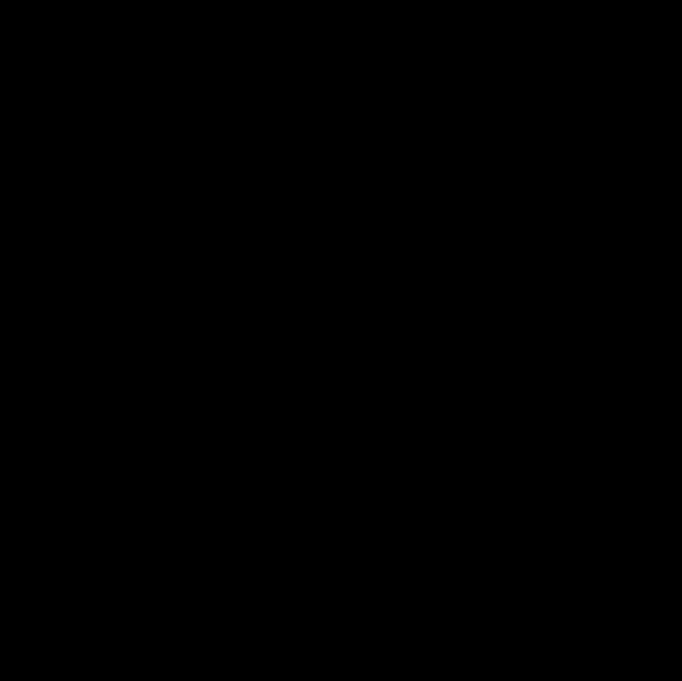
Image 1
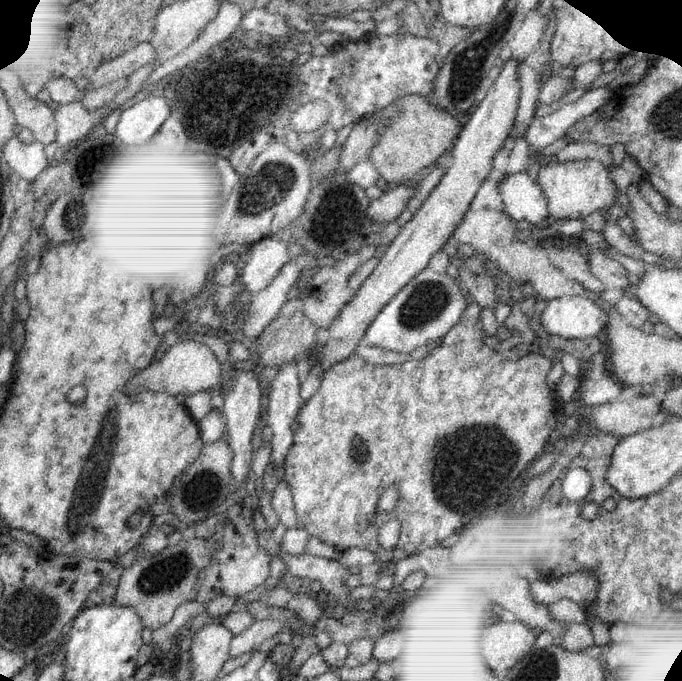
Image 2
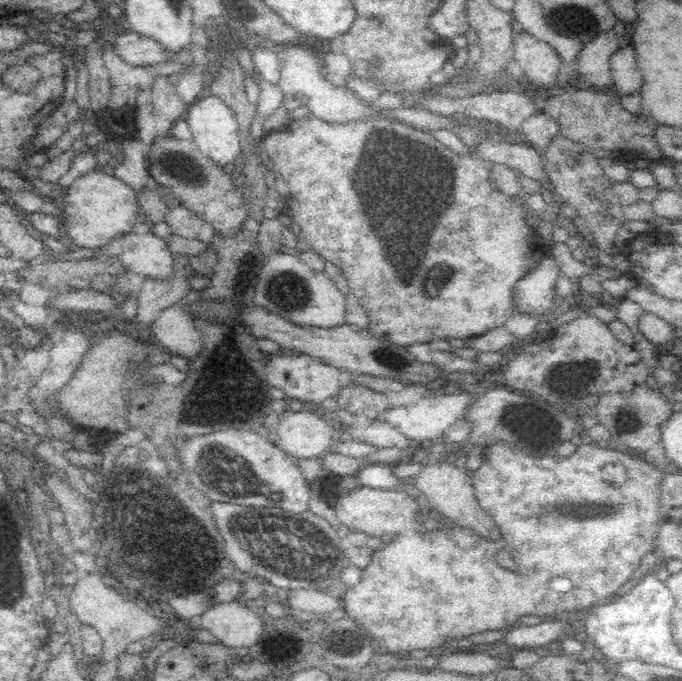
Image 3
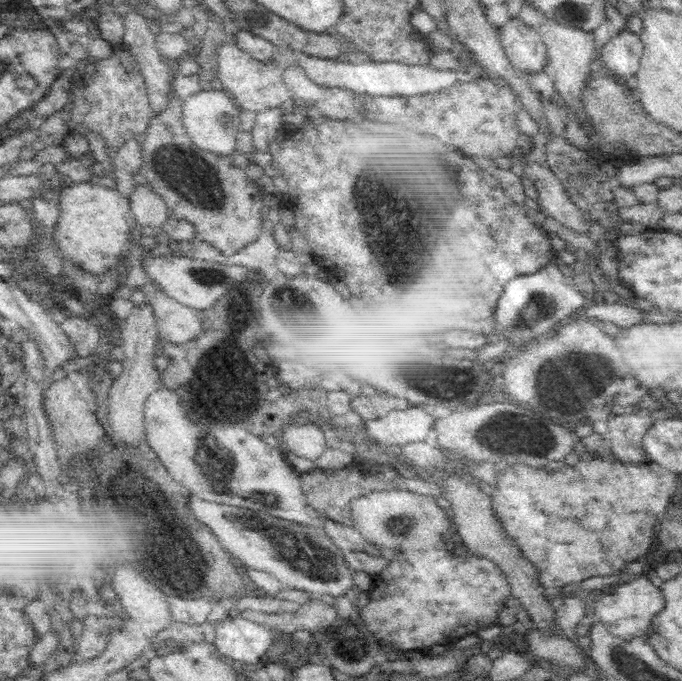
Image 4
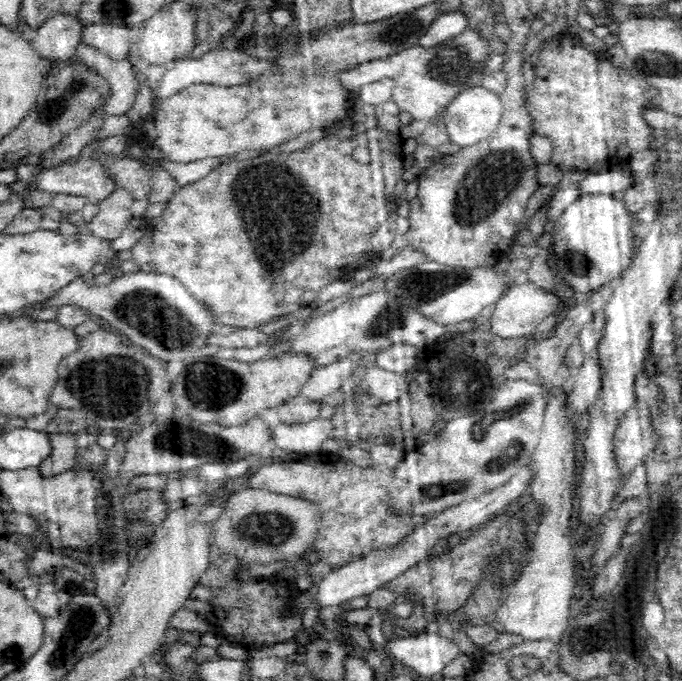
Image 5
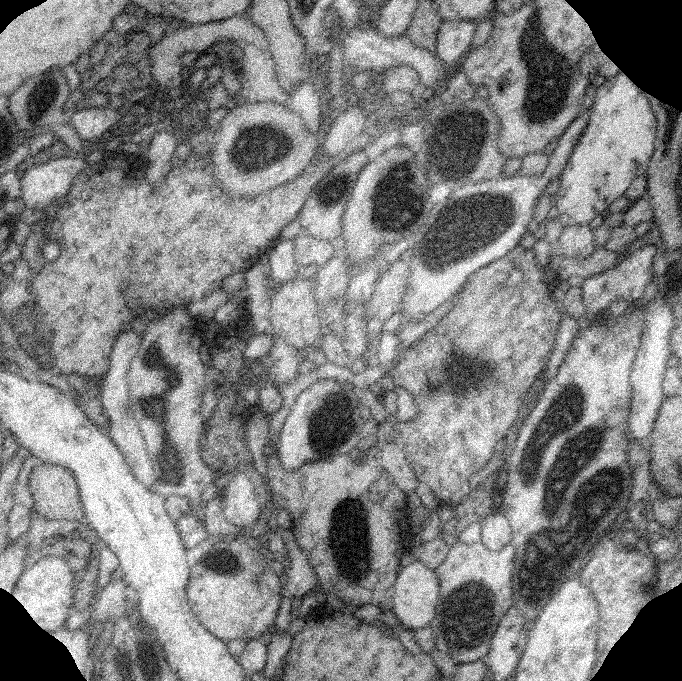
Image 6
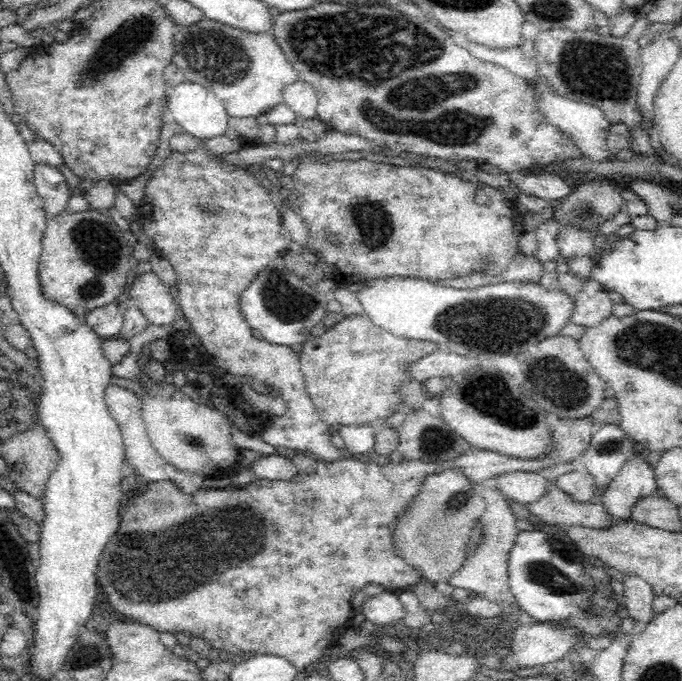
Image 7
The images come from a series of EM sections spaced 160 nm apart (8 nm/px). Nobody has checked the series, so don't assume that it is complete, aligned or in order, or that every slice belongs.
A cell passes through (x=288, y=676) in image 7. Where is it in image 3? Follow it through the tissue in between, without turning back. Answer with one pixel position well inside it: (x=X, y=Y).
(x=233, y=624)

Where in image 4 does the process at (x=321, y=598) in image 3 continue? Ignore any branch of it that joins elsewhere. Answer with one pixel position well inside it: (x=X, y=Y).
(x=314, y=615)

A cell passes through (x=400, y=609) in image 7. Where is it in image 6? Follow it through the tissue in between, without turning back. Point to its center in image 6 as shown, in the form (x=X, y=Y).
(x=159, y=162)

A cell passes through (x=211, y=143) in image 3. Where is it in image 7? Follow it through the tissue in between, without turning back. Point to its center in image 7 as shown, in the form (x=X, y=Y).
(x=202, y=115)

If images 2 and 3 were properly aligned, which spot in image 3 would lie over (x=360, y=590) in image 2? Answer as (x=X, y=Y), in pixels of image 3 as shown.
(x=560, y=219)

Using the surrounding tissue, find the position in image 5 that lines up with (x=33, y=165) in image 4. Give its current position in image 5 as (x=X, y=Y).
(x=648, y=165)

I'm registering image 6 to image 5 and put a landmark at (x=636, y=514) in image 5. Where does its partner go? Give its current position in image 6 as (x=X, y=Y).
(x=13, y=444)

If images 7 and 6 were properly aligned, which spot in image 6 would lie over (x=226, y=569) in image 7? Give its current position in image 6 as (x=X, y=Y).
(x=93, y=273)

